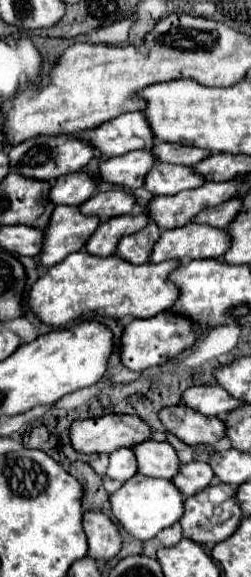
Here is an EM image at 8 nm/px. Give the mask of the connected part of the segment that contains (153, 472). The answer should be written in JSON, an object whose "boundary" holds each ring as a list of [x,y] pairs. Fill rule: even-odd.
{"boundary":[[[143,441],[133,447],[133,453],[141,475],[171,479],[179,469],[177,453],[167,441]]]}

